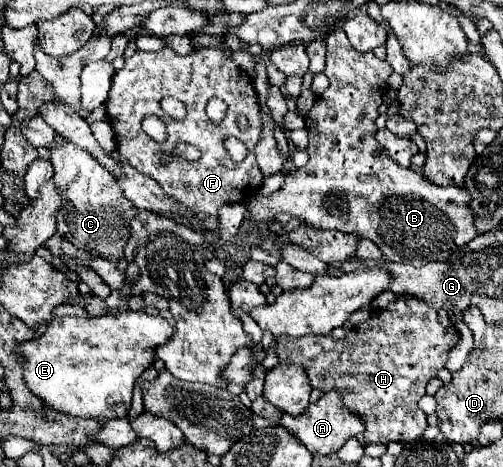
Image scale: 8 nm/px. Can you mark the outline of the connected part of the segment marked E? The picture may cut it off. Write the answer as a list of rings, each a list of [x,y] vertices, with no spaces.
[[[135,311],[105,317],[55,315],[41,337],[17,349],[23,357],[23,381],[33,395],[59,413],[99,421],[125,417],[137,377],[153,363],[155,347],[169,341],[173,331],[165,319]]]

